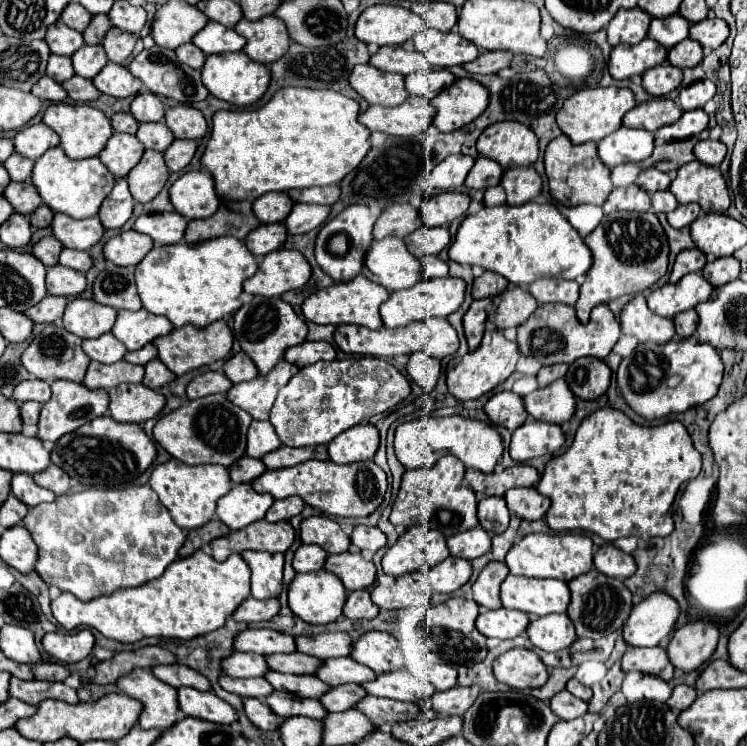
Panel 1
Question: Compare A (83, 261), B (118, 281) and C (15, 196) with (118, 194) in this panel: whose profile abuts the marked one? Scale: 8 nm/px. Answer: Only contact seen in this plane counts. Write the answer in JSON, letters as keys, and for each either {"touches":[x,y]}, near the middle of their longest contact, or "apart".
{"A":"apart","B":"apart","C":"apart"}

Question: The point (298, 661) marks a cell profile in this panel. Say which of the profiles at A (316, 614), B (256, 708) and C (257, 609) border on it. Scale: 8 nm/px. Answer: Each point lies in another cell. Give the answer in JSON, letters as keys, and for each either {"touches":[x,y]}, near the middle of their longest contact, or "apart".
{"A":"apart","B":"apart","C":"apart"}

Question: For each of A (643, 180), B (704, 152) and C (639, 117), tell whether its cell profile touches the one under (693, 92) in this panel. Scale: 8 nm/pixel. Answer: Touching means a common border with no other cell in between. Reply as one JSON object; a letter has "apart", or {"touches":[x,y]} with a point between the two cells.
{"A":"apart","B":"apart","C":{"touches":[680,106]}}

